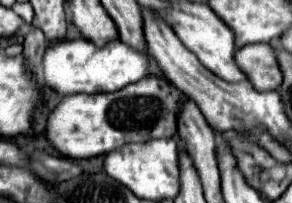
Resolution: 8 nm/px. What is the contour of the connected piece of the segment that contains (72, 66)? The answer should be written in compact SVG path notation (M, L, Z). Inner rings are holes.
M62 40L50 46L44 54L44 80L60 96L68 94L96 94L96 92L116 92L126 84L138 82L148 76L150 60L144 52L138 52L122 40L112 40L104 46L96 46L90 40Z

